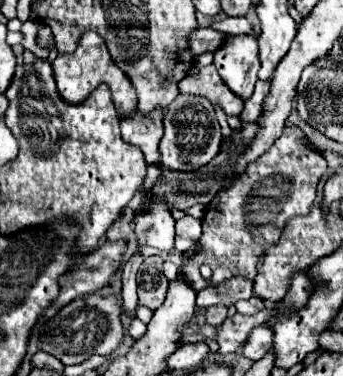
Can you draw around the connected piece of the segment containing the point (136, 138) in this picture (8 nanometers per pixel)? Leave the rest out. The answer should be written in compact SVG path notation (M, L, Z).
M157 106L149 114L141 114L137 110L131 116L121 118L121 134L123 134L125 142L131 142L131 144L135 144L135 146L139 146L143 150L147 164L159 162L159 142L161 142L161 136L163 136L163 108Z

